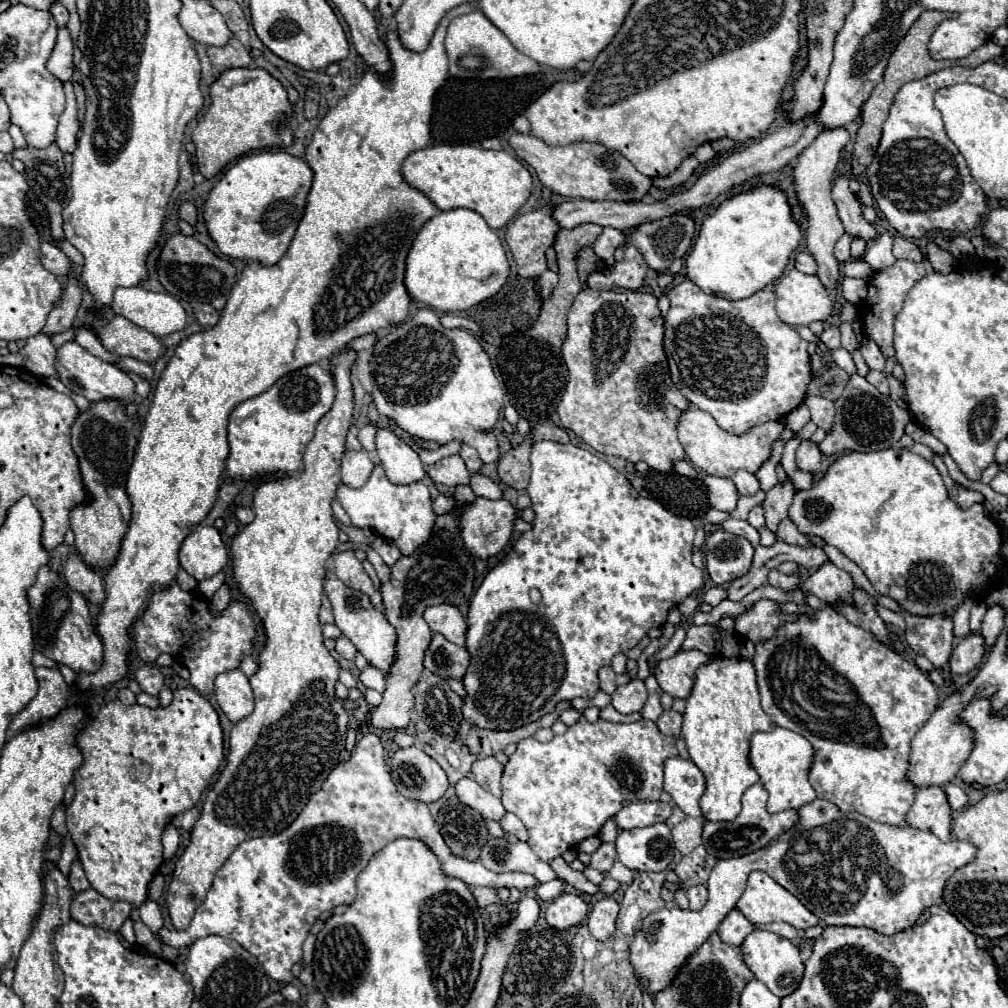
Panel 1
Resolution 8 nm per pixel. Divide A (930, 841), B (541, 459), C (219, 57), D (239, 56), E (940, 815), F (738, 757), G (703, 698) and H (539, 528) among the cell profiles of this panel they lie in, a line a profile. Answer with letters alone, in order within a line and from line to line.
A
B H
C D
E
F G

